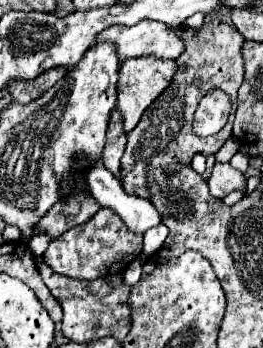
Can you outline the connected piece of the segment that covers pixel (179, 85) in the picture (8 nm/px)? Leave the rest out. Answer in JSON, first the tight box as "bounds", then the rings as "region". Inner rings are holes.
{"bounds":[121,18,245,198],"region":[[[215,18],[205,22],[201,28],[175,26],[173,30],[175,34],[179,34],[179,38],[183,38],[185,50],[175,60],[177,70],[171,80],[171,86],[167,86],[167,92],[163,92],[143,112],[143,118],[137,124],[137,128],[131,130],[131,134],[127,134],[127,148],[121,158],[123,188],[127,194],[135,194],[141,198],[149,198],[149,190],[145,182],[145,166],[189,164],[197,152],[205,156],[215,154],[223,146],[223,142],[232,136],[238,90],[244,80],[245,66],[243,66],[241,46],[245,38],[231,24]],[[211,88],[221,88],[231,96],[232,111],[227,124],[217,134],[211,138],[201,138],[191,132],[191,120],[201,96]]]}

